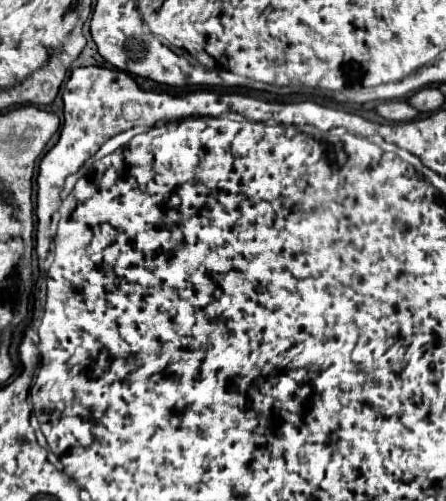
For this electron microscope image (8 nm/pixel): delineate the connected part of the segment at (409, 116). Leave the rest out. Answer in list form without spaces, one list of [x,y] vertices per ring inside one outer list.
[[[395,100],[395,102],[381,102],[375,112],[379,116],[383,116],[385,120],[391,122],[407,122],[413,120],[417,116],[417,110],[413,106],[409,106],[405,100]]]

